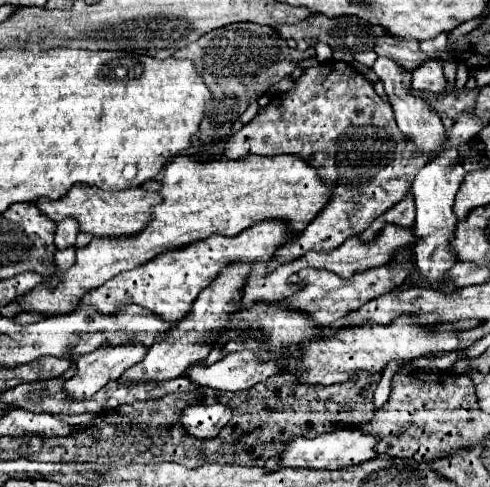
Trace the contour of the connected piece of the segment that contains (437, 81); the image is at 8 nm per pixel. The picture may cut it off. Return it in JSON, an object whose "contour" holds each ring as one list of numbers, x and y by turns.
{"contour":[[427,59,423,65,413,69,411,75,413,75,411,85,415,85,415,89,439,93,439,89,443,89,443,85,447,85,445,75,443,75,443,67,437,59]]}

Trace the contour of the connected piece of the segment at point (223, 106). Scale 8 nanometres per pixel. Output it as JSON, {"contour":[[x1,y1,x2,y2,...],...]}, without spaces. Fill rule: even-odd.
{"contour":[[231,23,209,31,195,43,189,43,187,47,175,51,173,57,191,59,195,63,213,93,213,101,207,105,207,113,201,121,201,129,195,135,193,145,201,145,203,141,207,141,207,137,225,137,227,133,231,133,233,123,245,113,251,101,257,101,257,97,267,93,271,85,279,83,285,77,291,77,299,61,313,55,315,49,293,49,273,27,259,23]]}

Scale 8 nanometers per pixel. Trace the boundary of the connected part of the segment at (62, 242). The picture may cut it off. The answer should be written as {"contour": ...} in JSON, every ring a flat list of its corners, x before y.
{"contour":[[65,219,57,225,55,233,55,247,57,249,67,249,75,245,75,235,79,233,79,225,75,219]]}

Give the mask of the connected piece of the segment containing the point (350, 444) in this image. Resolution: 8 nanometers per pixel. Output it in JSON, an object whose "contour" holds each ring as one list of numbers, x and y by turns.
{"contour":[[337,429,331,433,317,435,313,439,307,437,295,437,287,443,283,443,283,449,279,453,279,465,281,467,305,467,305,469,345,469,351,465,365,463,373,459,377,453,373,451,375,437,367,437,365,433,359,433,359,429]]}

